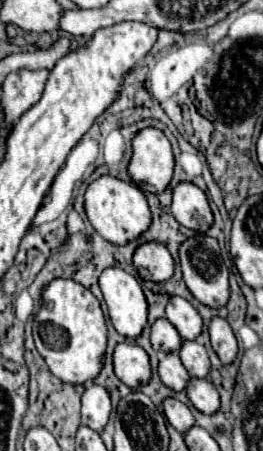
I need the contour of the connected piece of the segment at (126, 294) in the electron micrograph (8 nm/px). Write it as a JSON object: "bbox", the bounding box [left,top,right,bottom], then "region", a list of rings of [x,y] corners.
{"bbox":[98,267,148,339],"region":[[[108,267],[100,275],[98,285],[116,331],[128,339],[138,337],[148,317],[148,305],[140,283],[124,269]]]}

